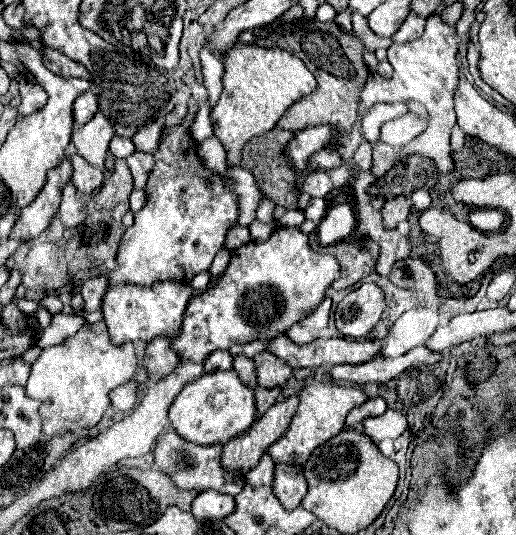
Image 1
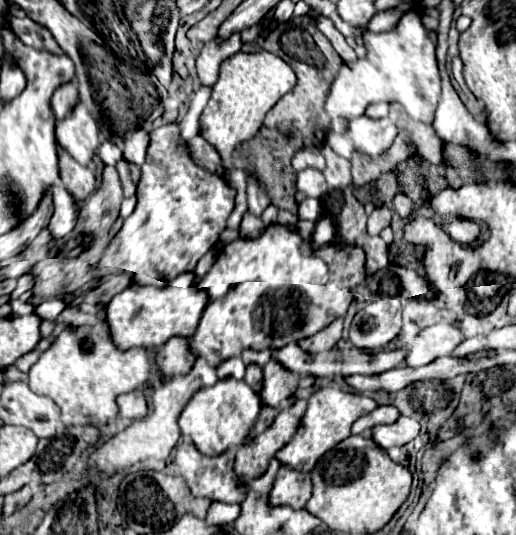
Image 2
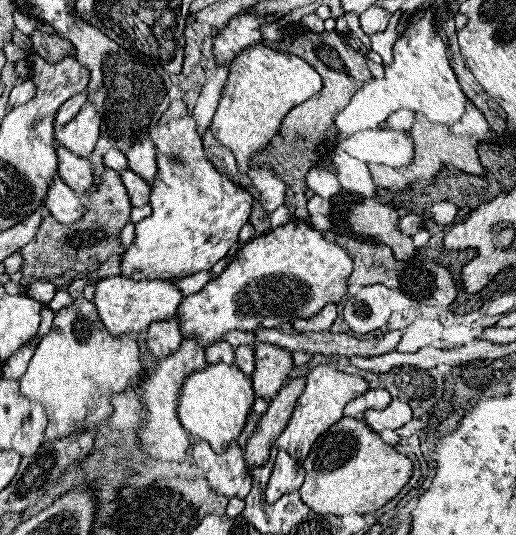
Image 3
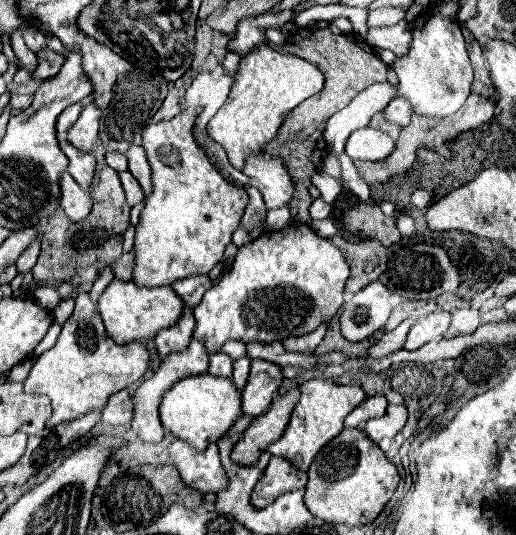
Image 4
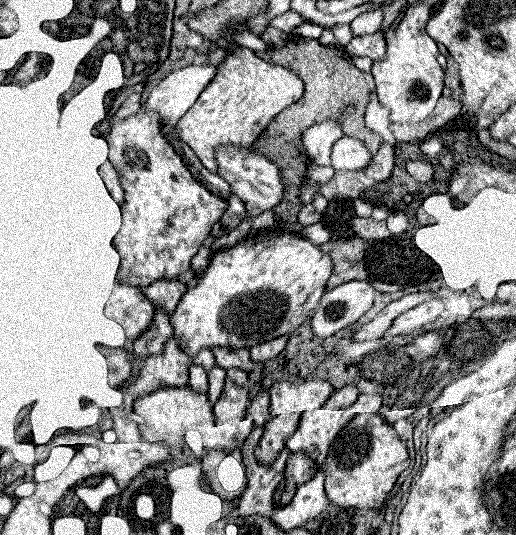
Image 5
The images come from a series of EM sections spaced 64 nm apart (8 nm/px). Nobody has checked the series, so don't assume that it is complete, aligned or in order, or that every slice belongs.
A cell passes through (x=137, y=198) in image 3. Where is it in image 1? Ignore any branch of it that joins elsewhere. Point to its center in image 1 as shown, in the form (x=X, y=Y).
(x=139, y=164)

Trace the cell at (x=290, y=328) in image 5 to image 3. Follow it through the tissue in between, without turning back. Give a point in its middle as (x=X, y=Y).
(x=282, y=275)

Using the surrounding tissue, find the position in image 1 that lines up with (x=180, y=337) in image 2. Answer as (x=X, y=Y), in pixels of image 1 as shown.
(x=167, y=331)

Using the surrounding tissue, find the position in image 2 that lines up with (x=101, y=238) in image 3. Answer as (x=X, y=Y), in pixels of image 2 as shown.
(x=89, y=246)

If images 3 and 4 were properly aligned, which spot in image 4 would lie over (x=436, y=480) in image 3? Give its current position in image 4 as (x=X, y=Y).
(x=417, y=492)

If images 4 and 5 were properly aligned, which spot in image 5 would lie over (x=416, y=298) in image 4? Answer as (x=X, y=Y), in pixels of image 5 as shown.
(x=401, y=288)

